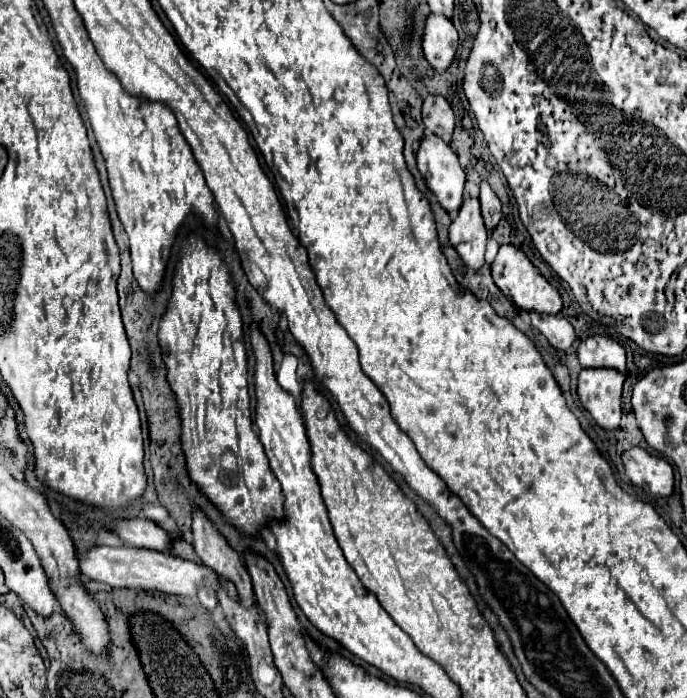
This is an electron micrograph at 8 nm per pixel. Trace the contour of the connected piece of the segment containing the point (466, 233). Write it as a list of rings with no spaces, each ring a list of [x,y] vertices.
[[[467,197],[463,201],[459,215],[453,219],[449,227],[449,241],[469,269],[481,269],[481,265],[485,263],[483,255],[487,231],[483,225],[483,217],[479,213],[477,197]]]

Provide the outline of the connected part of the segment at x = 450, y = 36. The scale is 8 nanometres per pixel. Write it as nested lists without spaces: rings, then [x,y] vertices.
[[[429,13],[425,27],[423,27],[421,47],[431,67],[437,71],[445,71],[455,57],[457,45],[459,45],[459,35],[453,23],[443,15]]]

